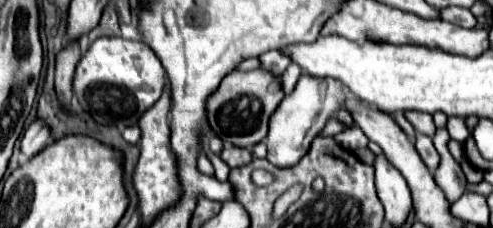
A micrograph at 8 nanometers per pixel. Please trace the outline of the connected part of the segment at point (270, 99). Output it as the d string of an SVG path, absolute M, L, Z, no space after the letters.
M253 69L253 71L231 71L219 85L217 93L209 97L207 111L209 111L209 125L217 137L223 139L223 143L233 143L241 147L255 147L261 139L267 135L267 125L285 97L281 77L273 75L267 69Z

